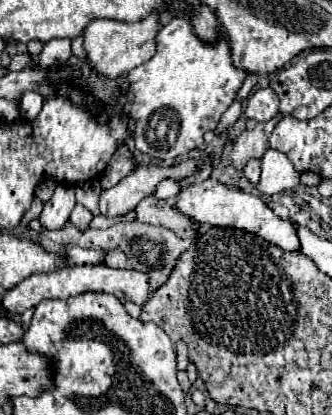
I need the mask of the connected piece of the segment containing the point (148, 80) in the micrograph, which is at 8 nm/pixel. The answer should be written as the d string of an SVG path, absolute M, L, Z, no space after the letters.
M173 17L157 35L157 53L151 61L139 65L129 73L129 81L135 81L135 93L121 95L119 103L123 111L129 111L137 123L135 147L153 159L175 159L203 145L203 133L215 131L221 115L235 101L237 91L245 81L245 71L233 65L231 45L227 37L219 35L213 43L201 41L193 31L191 17Z

